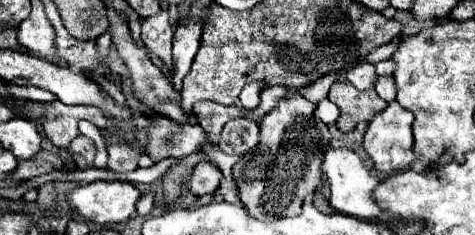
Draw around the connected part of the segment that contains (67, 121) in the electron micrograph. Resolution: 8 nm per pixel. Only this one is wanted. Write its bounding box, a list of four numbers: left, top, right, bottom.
[39,100,109,148]

